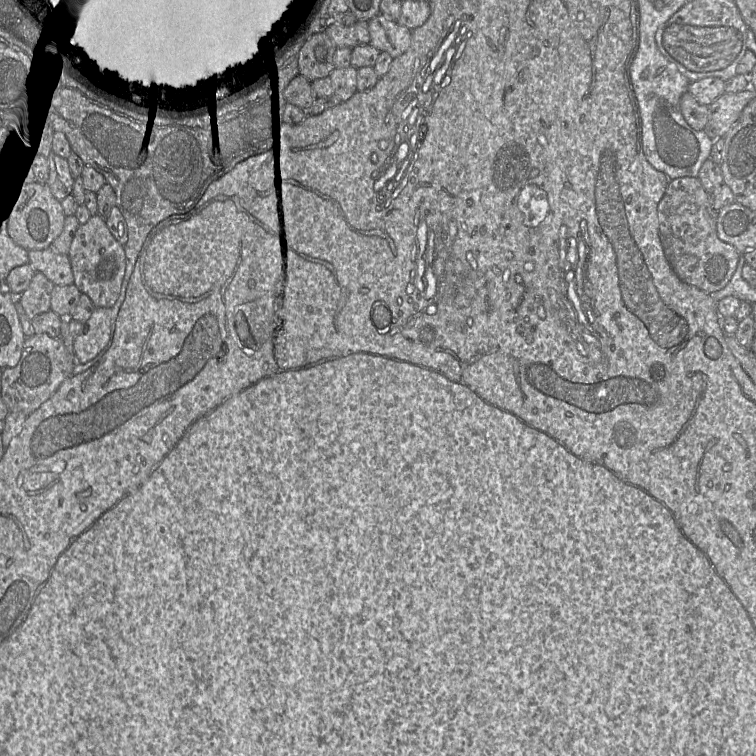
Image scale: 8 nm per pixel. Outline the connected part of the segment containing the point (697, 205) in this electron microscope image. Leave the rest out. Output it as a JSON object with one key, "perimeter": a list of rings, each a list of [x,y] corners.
{"perimeter":[[[698,177],[670,180],[658,203],[657,214],[664,252],[678,277],[708,294],[723,289],[735,273],[741,254],[734,246],[719,239],[717,211]]]}

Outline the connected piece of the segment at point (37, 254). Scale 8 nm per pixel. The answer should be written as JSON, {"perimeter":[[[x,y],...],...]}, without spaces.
{"perimeter":[[[52,247],[41,250],[28,250],[29,264],[35,272],[43,273],[55,285],[74,283],[68,254],[62,254]]]}

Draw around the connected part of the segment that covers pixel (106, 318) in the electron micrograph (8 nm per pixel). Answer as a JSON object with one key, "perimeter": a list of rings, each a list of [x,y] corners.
{"perimeter":[[[95,307],[84,330],[74,338],[74,357],[86,363],[97,358],[111,340],[112,308]]]}

